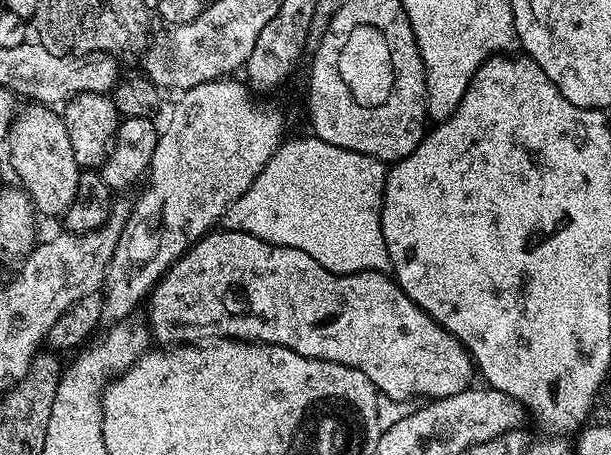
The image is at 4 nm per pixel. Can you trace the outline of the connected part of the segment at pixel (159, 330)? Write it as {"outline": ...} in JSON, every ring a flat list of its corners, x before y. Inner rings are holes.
{"outline":[[213,230,208,235,197,240,167,272,164,273,159,284,152,289,150,299,147,301,148,316,146,323,150,329,150,336,157,345,172,346,177,342,204,342,209,338,227,338,229,340,251,340,262,344,281,344,306,358,315,360,329,360,345,364,351,368,362,370,366,378,375,386,380,396,389,396,394,402,408,400,411,396,424,396,420,398,439,398,458,394,473,383,474,365,472,355,464,349,464,344,458,338,454,338,434,318,426,315,411,298,401,290,399,284,387,271,383,272,355,272,340,276,337,272,331,272,323,268,310,254,302,254,297,248,287,248,277,244,268,244,262,238,251,236,245,232,230,232,227,230]]}

